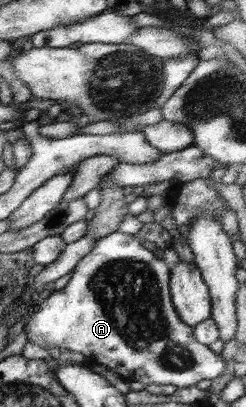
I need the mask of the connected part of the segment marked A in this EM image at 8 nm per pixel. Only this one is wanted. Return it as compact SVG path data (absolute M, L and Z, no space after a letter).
M113 232L99 241L94 242L93 249L77 264L77 267L72 271L73 276L65 288L62 290L53 290L53 293L47 299L37 299L35 306L30 307L32 316L28 319L22 318L25 322L24 330L27 333L27 341L39 344L47 350L51 348L64 348L73 352L81 353L87 360L95 362L99 365L107 367L107 369L117 373L123 379L129 382L136 380L146 384L173 384L178 388L185 388L196 385L201 380L215 380L223 376L226 369L226 362L220 356L209 349L208 345L201 344L201 341L196 339L195 328L185 324L181 320L176 308L171 304L172 298L169 298L169 268L167 264L159 258L155 258L155 254L151 250L147 250L135 235L123 234L123 232Z

